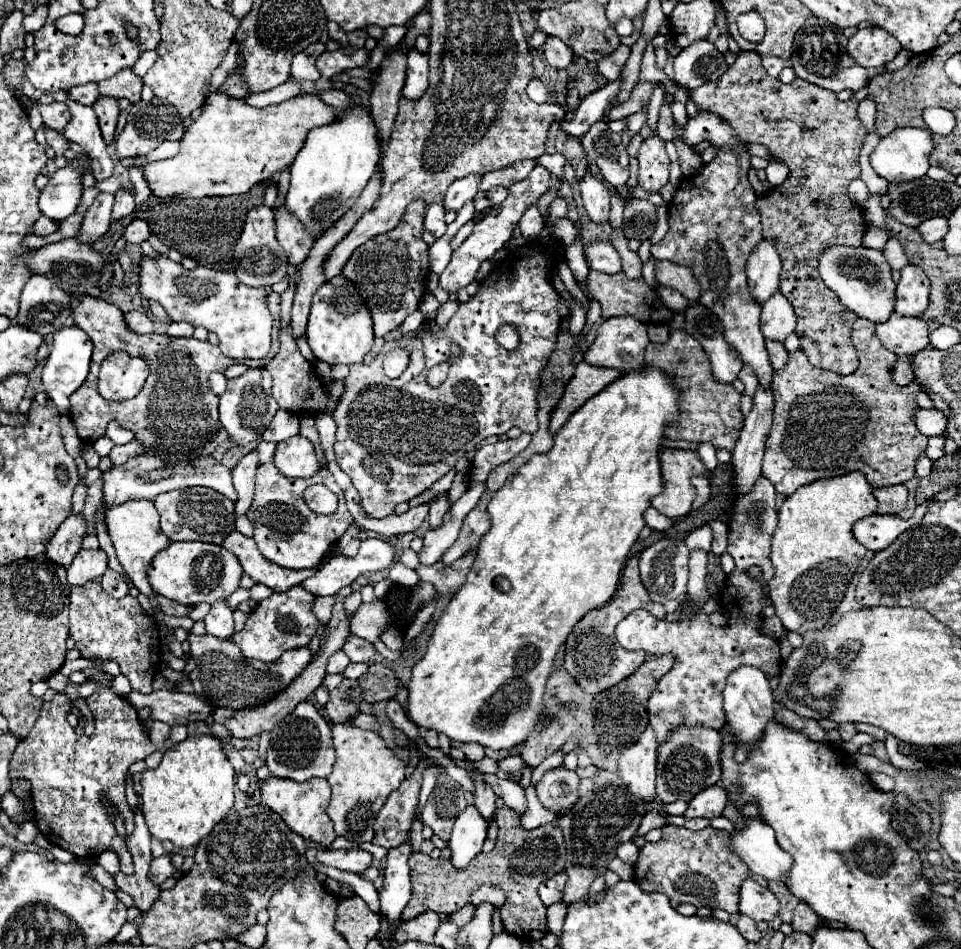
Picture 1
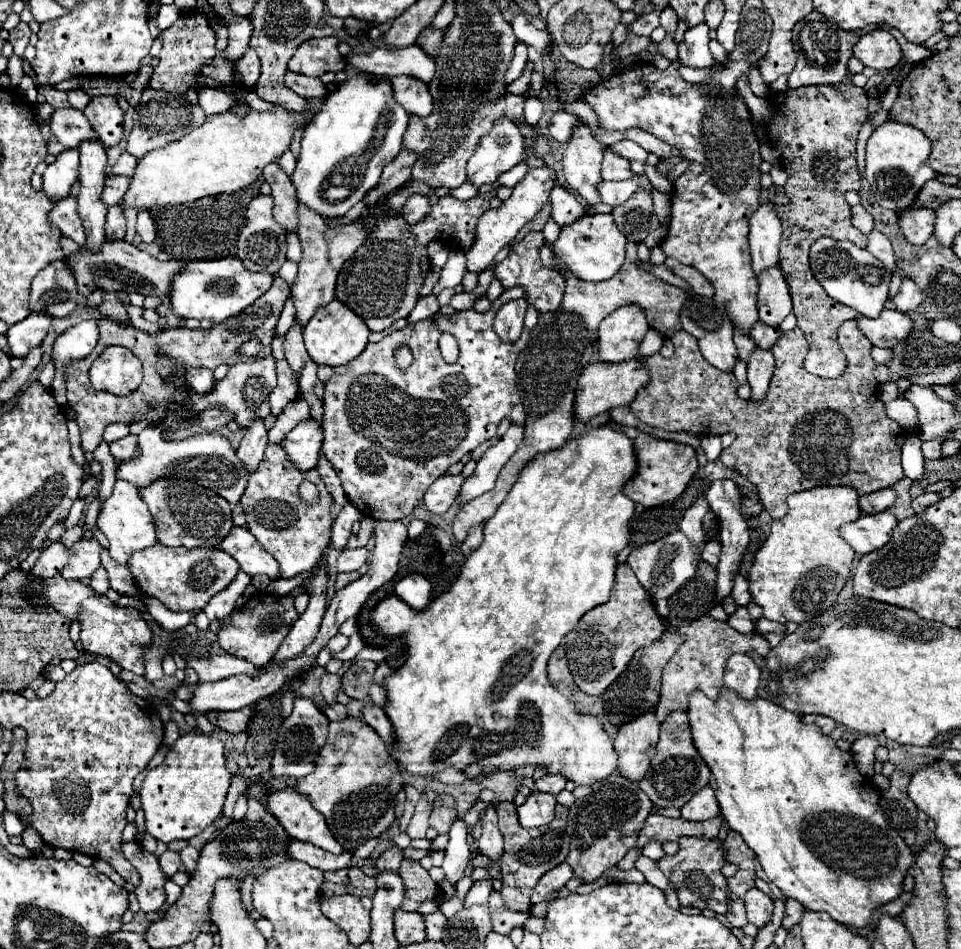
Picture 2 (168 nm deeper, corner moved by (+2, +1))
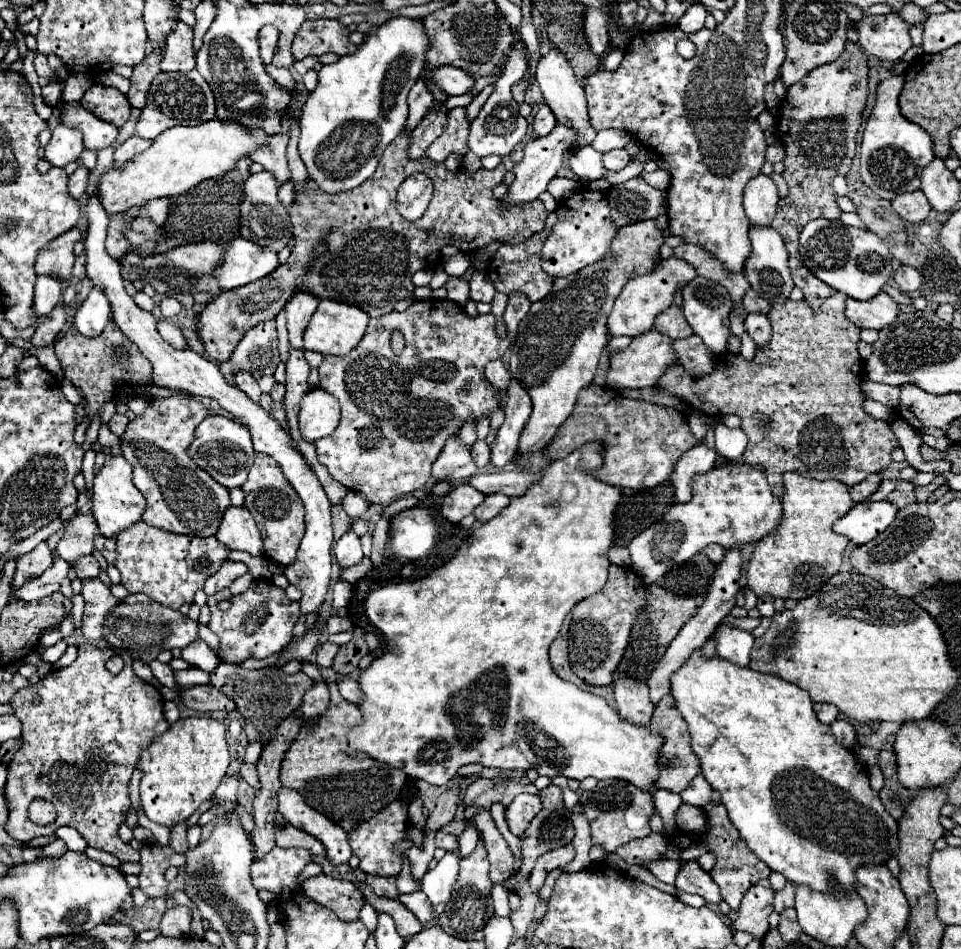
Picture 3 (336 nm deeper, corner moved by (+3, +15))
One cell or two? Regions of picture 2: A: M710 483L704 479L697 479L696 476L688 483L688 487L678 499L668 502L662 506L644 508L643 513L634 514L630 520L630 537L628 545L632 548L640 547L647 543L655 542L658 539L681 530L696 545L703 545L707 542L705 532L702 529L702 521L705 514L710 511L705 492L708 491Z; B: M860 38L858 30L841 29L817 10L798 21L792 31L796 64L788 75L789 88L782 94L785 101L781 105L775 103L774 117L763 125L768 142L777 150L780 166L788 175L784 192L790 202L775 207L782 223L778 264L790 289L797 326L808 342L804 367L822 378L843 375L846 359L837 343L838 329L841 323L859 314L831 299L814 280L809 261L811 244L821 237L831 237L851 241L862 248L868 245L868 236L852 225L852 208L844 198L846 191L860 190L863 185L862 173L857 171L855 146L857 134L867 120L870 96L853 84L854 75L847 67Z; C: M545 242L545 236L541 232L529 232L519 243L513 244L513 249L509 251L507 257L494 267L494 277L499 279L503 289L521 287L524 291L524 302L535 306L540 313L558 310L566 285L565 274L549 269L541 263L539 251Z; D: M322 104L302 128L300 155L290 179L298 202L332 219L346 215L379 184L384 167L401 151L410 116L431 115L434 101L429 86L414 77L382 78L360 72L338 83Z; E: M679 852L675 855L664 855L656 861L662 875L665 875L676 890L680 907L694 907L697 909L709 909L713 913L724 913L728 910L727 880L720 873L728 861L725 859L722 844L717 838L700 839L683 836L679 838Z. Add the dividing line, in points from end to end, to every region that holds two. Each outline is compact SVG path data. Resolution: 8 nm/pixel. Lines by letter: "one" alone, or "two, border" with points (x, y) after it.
A: two, border (704, 493), (682, 513), (679, 528)
B: two, border (848, 72), (838, 83), (810, 84), (789, 88)
C: one
D: two, border (390, 78), (394, 98), (409, 116)
E: one

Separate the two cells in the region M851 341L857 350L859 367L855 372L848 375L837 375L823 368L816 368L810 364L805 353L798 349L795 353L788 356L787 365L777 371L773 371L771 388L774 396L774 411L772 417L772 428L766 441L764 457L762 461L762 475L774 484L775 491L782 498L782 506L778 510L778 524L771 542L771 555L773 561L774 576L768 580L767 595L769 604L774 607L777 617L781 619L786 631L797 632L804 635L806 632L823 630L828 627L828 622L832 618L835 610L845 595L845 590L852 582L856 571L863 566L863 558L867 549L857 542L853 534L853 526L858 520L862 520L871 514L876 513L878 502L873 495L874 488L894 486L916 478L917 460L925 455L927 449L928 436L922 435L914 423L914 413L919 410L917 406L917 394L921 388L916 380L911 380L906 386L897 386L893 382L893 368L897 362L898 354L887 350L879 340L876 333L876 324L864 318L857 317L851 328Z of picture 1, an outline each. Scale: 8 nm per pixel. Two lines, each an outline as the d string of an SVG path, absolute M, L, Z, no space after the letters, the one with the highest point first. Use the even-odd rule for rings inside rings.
M857 317L850 336L860 362L852 374L837 375L816 368L801 349L789 353L784 368L773 371L770 390L774 396L774 411L762 461L762 475L774 484L779 497L794 494L804 484L852 471L861 471L873 488L905 485L905 482L916 478L917 460L925 455L929 440L914 423L914 413L920 409L915 398L921 388L916 380L911 380L906 386L897 386L893 382L893 368L898 354L883 346L877 336L875 323Z
M852 471L804 484L794 494L782 498L778 524L771 542L770 558L773 561L774 576L768 580L767 595L769 604L774 607L786 631L804 635L828 627L854 574L863 566L867 549L857 542L853 526L858 520L876 513L878 502L873 490L861 471Z

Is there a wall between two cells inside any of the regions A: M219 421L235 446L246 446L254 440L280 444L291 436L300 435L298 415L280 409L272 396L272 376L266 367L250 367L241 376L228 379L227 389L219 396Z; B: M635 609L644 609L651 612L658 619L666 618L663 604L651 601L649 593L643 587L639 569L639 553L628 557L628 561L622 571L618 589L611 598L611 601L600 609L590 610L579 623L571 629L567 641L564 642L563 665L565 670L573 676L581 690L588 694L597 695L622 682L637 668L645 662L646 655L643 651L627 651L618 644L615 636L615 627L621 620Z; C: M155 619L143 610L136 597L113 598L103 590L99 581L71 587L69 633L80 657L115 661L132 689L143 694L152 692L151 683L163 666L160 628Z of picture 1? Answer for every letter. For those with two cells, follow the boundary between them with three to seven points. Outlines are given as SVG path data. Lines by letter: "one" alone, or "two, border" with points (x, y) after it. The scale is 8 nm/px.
A: two, border (280, 409), (274, 414), (262, 432), (261, 439)
B: one
C: one

